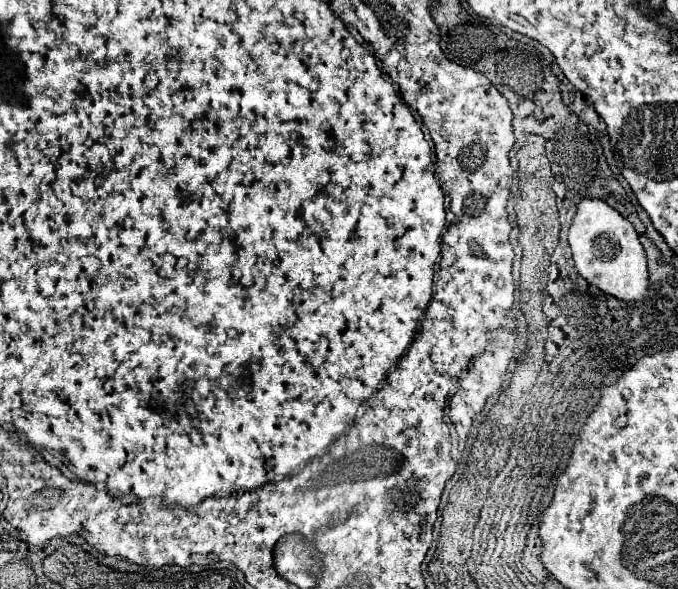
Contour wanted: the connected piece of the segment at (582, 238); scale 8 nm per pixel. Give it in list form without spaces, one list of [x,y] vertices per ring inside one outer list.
[[[585,197],[577,205],[577,215],[569,229],[569,247],[577,271],[589,283],[597,285],[603,293],[613,295],[621,301],[645,299],[649,289],[645,251],[637,239],[633,225],[605,201]]]

